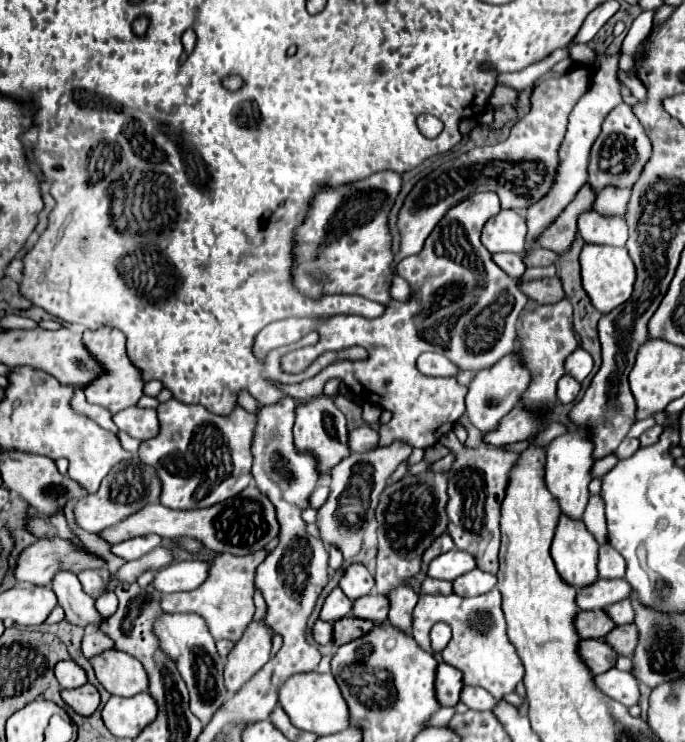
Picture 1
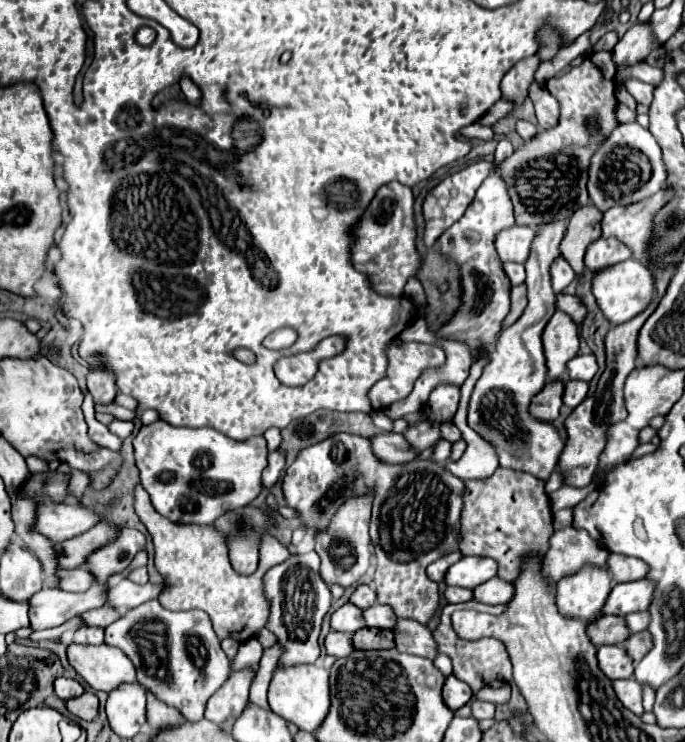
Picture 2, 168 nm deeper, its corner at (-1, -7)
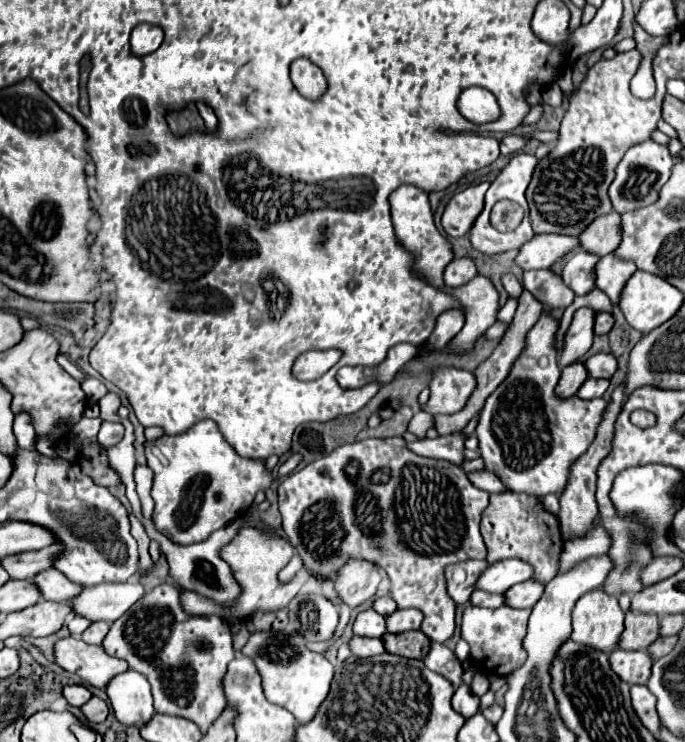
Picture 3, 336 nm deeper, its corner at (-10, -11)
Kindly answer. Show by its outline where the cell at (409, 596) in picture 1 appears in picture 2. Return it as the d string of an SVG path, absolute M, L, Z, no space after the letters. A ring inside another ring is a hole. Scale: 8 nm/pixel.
M398 619L398 625L394 629L394 641L396 641L396 649L402 653L410 653L426 659L436 659L438 655L436 641L430 629L414 621Z

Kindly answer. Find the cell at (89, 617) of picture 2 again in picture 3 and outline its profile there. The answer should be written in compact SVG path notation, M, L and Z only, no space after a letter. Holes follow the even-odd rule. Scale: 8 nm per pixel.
M75 615L75 617L71 617L71 619L67 621L67 629L71 631L71 635L81 635L91 623L93 623L93 621L83 619L81 615Z

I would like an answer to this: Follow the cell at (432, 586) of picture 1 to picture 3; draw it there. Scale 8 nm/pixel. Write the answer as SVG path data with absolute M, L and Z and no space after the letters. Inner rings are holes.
M475 589L475 591L471 593L469 603L471 603L471 605L479 605L479 607L501 607L501 605L503 605L503 595L493 595L493 593Z

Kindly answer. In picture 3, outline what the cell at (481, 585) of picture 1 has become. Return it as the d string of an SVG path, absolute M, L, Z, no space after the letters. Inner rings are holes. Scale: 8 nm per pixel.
M523 581L523 583L517 583L515 587L509 587L507 593L505 593L505 599L507 603L505 605L511 605L511 607L533 607L539 597L543 595L543 583L537 583L537 581Z

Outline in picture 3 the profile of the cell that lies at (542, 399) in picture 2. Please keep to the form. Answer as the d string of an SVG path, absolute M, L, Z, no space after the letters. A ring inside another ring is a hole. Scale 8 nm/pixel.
M573 363L567 369L563 369L561 379L555 387L555 395L557 397L573 397L577 393L577 389L583 385L583 381L587 379L587 369L583 367L583 363Z

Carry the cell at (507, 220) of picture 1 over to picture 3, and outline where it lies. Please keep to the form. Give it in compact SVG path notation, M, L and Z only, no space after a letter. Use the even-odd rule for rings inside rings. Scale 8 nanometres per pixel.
M535 235L519 249L515 263L521 269L549 269L557 259L579 249L579 241L567 235Z

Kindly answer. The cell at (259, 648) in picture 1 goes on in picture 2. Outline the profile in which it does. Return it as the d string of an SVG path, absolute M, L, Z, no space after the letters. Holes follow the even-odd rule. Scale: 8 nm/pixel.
M252 671L230 673L226 683L216 691L214 697L210 697L206 705L206 719L216 725L224 725L226 719L238 717L248 703L248 689L252 679Z

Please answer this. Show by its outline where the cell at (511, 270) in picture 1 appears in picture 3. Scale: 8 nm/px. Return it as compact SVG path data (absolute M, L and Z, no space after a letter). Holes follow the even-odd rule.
M525 271L523 287L549 309L565 309L573 301L573 291L551 271Z

